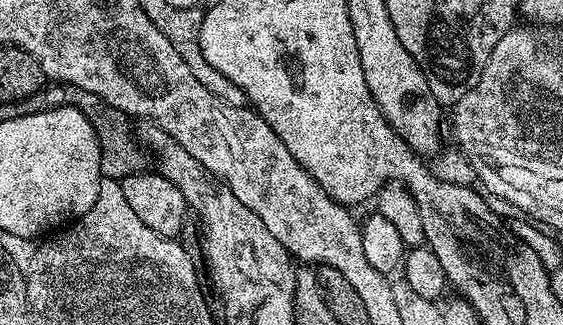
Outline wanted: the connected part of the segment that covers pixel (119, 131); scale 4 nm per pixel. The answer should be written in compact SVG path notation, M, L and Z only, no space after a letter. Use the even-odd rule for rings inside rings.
M49 82L45 85L45 104L53 104L56 108L78 108L91 122L101 147L101 175L106 180L126 180L136 172L146 171L145 156L147 152L139 143L138 137L129 129L130 121L125 113L110 108L104 100L87 90L79 90L79 86Z

